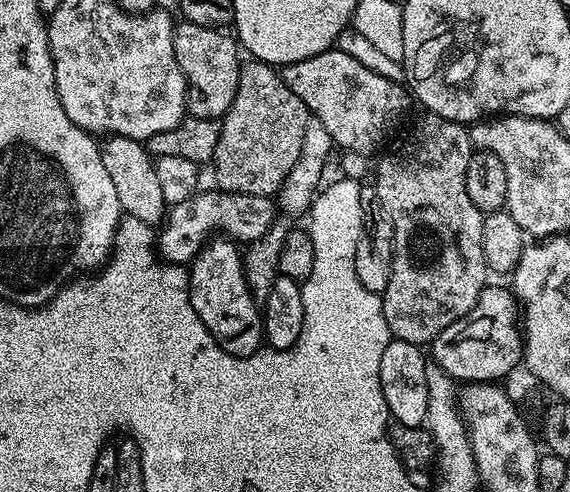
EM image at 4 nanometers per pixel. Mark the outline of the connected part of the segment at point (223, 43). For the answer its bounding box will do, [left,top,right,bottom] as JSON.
[174,21,243,120]

